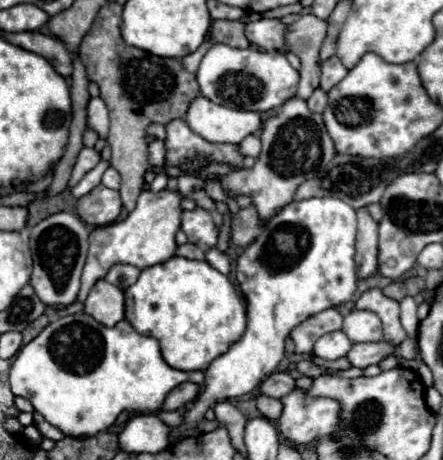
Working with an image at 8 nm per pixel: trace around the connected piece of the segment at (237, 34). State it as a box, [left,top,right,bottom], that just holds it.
[214,20,248,48]

